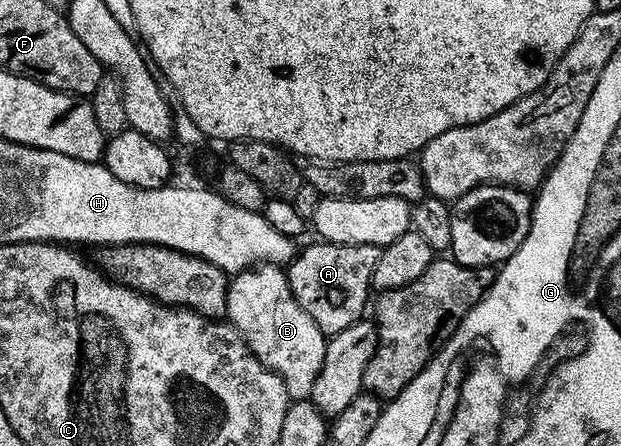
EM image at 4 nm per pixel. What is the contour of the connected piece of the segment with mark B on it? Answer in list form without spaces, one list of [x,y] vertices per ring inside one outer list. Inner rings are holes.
[[[263,262],[237,273],[226,290],[226,316],[242,333],[254,357],[284,382],[291,401],[309,400],[324,362],[327,337],[299,306],[285,271],[277,264]]]

